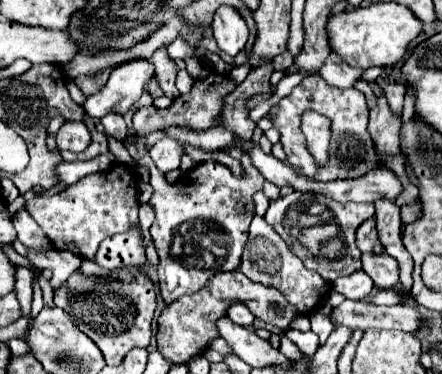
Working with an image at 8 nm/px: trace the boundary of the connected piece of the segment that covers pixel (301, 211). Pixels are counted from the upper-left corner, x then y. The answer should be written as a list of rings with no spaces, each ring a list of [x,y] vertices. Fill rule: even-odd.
[[[290,193],[288,197],[280,197],[276,201],[270,201],[270,207],[266,211],[266,221],[276,229],[276,233],[288,243],[288,247],[302,259],[302,263],[320,273],[326,281],[336,281],[338,277],[350,275],[358,269],[362,269],[360,263],[360,249],[356,247],[356,229],[360,223],[368,217],[374,215],[374,205],[372,203],[336,203],[328,197],[314,195],[314,193]],[[320,225],[334,225],[328,227],[326,233],[328,237],[320,239],[320,233],[308,233],[310,227],[320,227]],[[342,241],[342,249],[338,249],[336,243]]]

